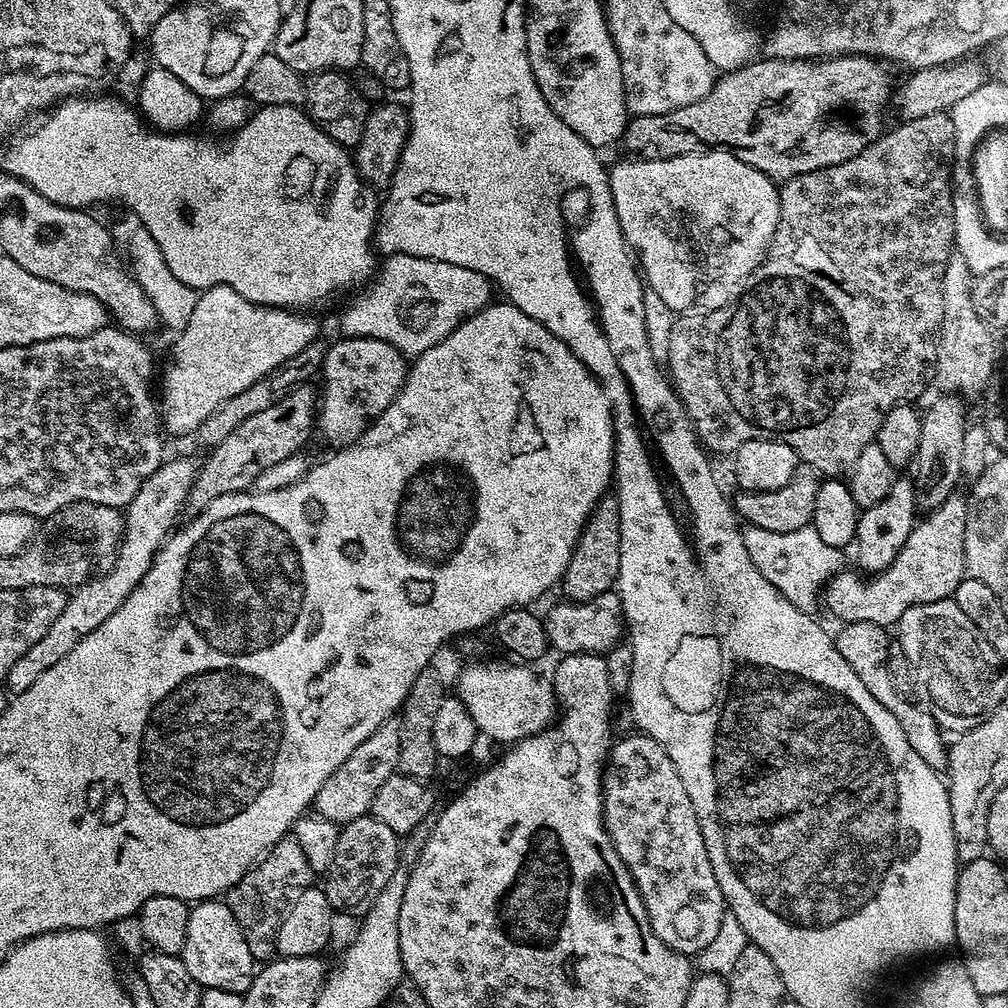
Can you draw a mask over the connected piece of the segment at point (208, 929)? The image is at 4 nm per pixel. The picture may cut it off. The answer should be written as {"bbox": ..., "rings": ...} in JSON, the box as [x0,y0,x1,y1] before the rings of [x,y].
{"bbox":[182,898,258,994],"rings":[[[216,898],[191,905],[182,959],[186,970],[190,970],[190,978],[199,982],[201,989],[230,990],[243,994],[252,985],[252,977],[258,971],[258,961],[250,954],[250,946],[246,946],[246,938],[234,914],[230,914],[227,903]]]}

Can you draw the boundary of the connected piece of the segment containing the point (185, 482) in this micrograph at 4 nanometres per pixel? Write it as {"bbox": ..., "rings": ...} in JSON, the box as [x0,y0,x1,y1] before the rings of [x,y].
{"bbox":[6,456,197,694],"rings":[[[180,456],[177,460],[165,459],[158,470],[154,470],[154,474],[145,478],[138,494],[134,494],[123,513],[126,531],[114,553],[116,561],[113,562],[112,569],[101,576],[93,575],[87,582],[81,583],[75,589],[77,592],[67,597],[64,609],[58,618],[52,620],[50,630],[46,630],[46,634],[42,634],[42,638],[38,638],[38,642],[26,650],[26,654],[16,659],[6,677],[6,683],[13,688],[13,693],[19,694],[34,686],[34,682],[38,682],[38,678],[42,678],[42,674],[54,666],[54,662],[70,654],[70,650],[78,646],[82,637],[98,630],[98,626],[102,626],[102,622],[106,622],[106,618],[110,618],[110,614],[122,606],[124,599],[152,565],[152,559],[160,551],[166,537],[177,527],[176,519],[179,518],[180,511],[185,511],[188,492],[196,481],[197,471],[197,461]]]}

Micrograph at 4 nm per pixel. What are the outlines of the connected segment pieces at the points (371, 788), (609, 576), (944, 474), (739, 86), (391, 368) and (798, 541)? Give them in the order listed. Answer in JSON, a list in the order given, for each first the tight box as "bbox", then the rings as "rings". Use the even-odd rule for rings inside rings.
[{"bbox":[313,718,400,826],"rings":[[[393,718],[382,722],[362,746],[334,770],[334,774],[326,778],[322,788],[313,800],[313,809],[319,816],[341,826],[350,823],[354,818],[362,818],[372,811],[374,796],[382,790],[382,784],[391,776],[397,775],[400,767],[400,722]]]},{"bbox":[562,495,620,601],"rings":[[[605,495],[588,517],[580,534],[568,568],[564,571],[562,589],[569,601],[593,600],[609,591],[620,576],[620,502],[615,495]]]},{"bbox":[914,394,965,509],"rings":[[[940,394],[940,397],[923,413],[920,422],[920,445],[916,451],[914,469],[916,468],[915,486],[916,502],[921,509],[937,508],[946,498],[957,491],[956,483],[962,480],[962,444],[964,442],[965,401],[959,396]]]},{"bbox":[622,54,894,182],"rings":[[[859,54],[819,60],[763,59],[723,73],[712,85],[710,94],[698,102],[690,102],[690,106],[666,114],[632,116],[622,137],[622,145],[628,151],[625,153],[646,160],[665,160],[690,156],[707,146],[712,150],[727,150],[754,166],[754,170],[762,170],[772,180],[783,182],[849,160],[885,131],[884,107],[887,104],[889,107],[893,99],[894,83],[879,59]]]},{"bbox":[318,337,410,450],"rings":[[[370,337],[338,340],[325,354],[322,367],[324,389],[321,387],[318,392],[318,432],[336,450],[355,444],[368,425],[387,410],[390,402],[396,400],[410,367],[403,352],[390,342]]]},{"bbox":[743,526,841,614],"rings":[[[748,526],[743,529],[746,554],[750,554],[750,562],[758,566],[758,570],[785,598],[798,610],[806,614],[815,613],[818,601],[830,579],[841,571],[841,549],[822,542],[818,530],[811,526],[802,530],[790,530],[786,534],[778,534],[774,530],[764,530]]]}]

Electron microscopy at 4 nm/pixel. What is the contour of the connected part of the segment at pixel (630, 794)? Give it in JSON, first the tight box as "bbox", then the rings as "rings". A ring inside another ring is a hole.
{"bbox":[602,734,726,958],"rings":[[[643,734],[635,735],[628,736],[625,740],[617,739],[612,745],[610,759],[606,764],[604,787],[602,789],[604,798],[604,827],[611,834],[618,854],[622,858],[624,865],[628,867],[628,873],[632,875],[632,881],[636,883],[636,888],[640,892],[642,902],[646,906],[646,914],[650,918],[650,926],[654,930],[654,934],[658,934],[658,938],[662,938],[662,942],[666,942],[666,946],[670,946],[674,950],[681,952],[684,956],[692,958],[700,953],[703,948],[710,946],[711,940],[717,936],[718,928],[722,926],[722,918],[726,914],[726,901],[722,894],[722,886],[718,884],[718,878],[714,874],[714,866],[710,864],[710,854],[702,836],[700,819],[694,808],[694,802],[690,800],[690,794],[686,792],[686,786],[682,786],[682,778],[670,758],[670,754],[657,740],[652,740],[649,736]]]}

